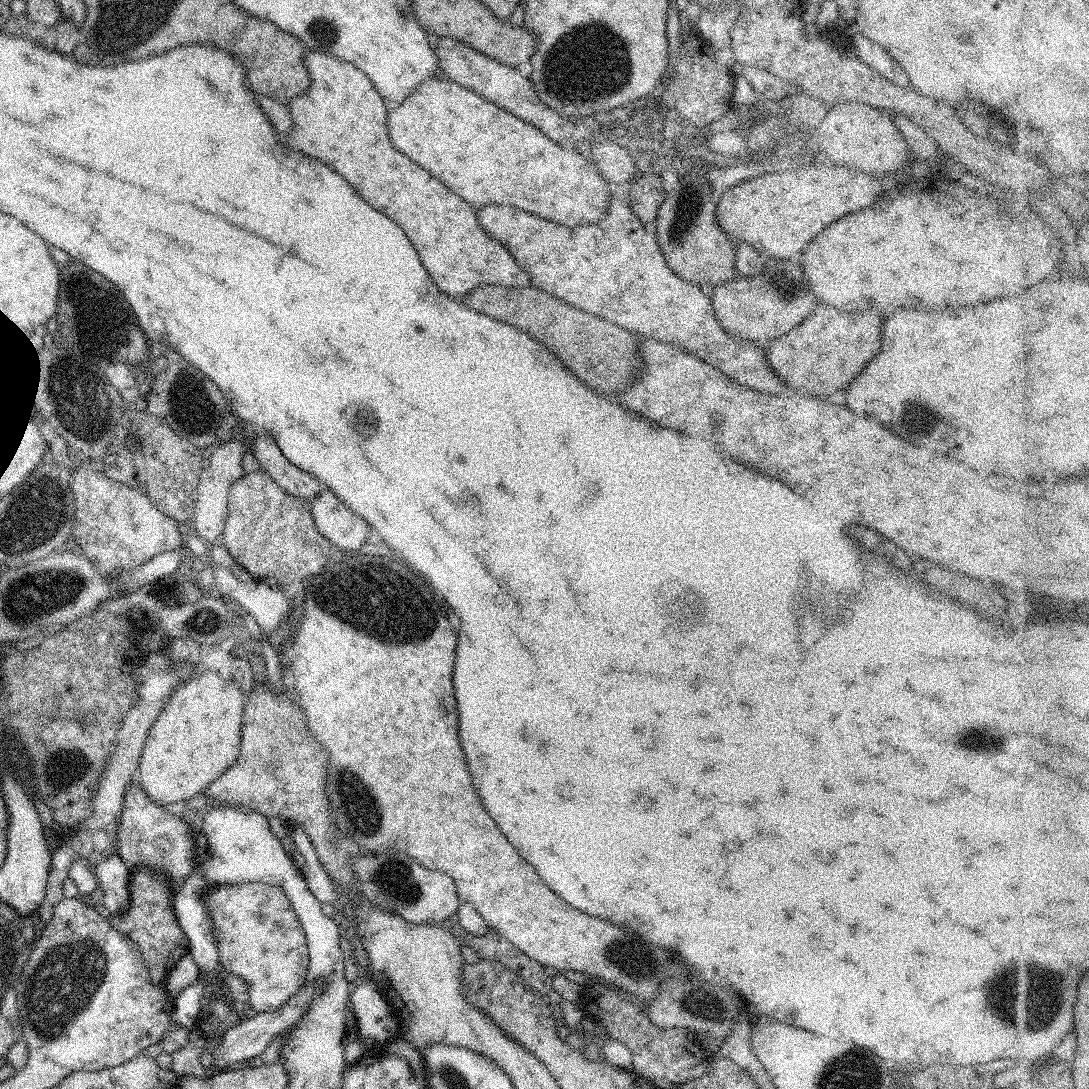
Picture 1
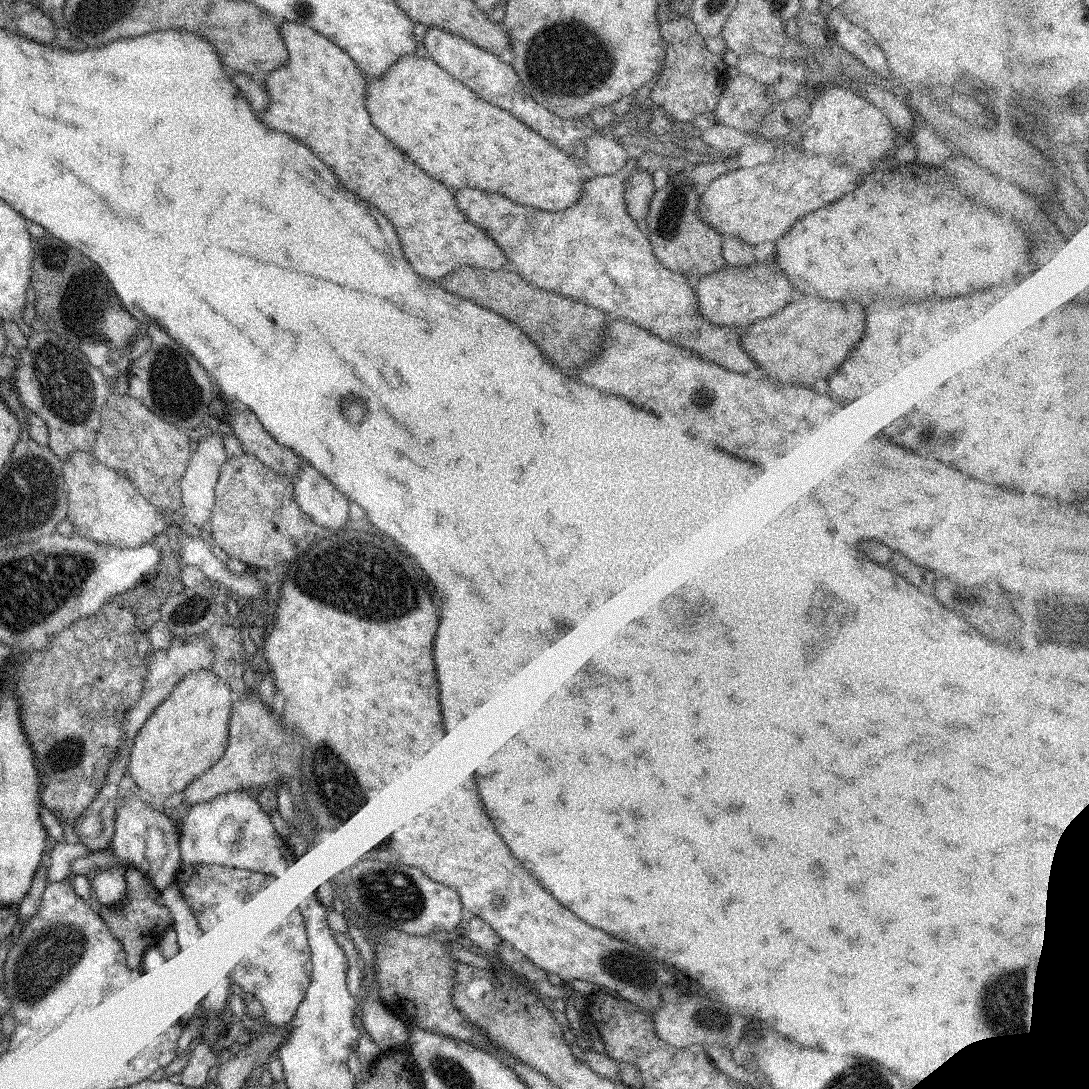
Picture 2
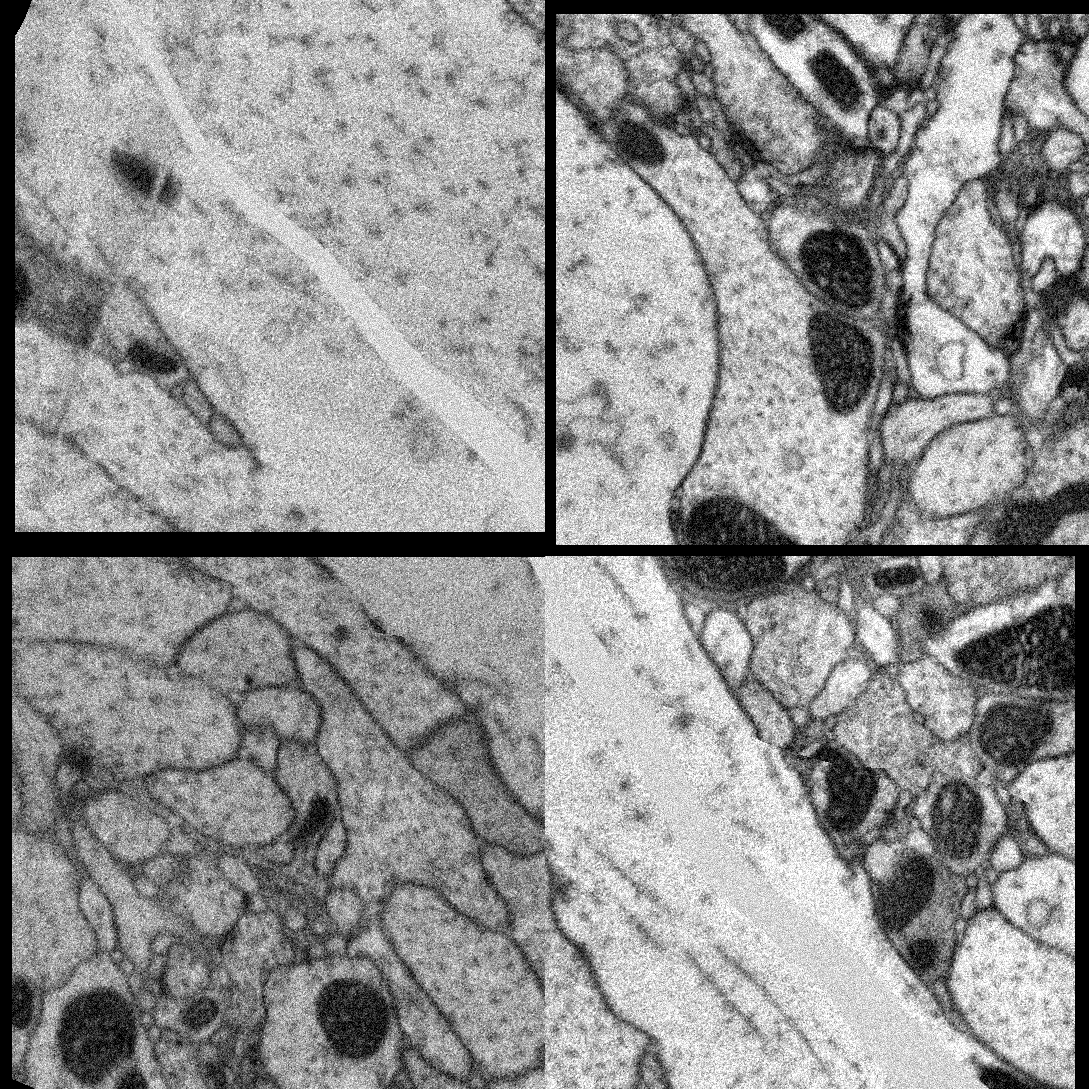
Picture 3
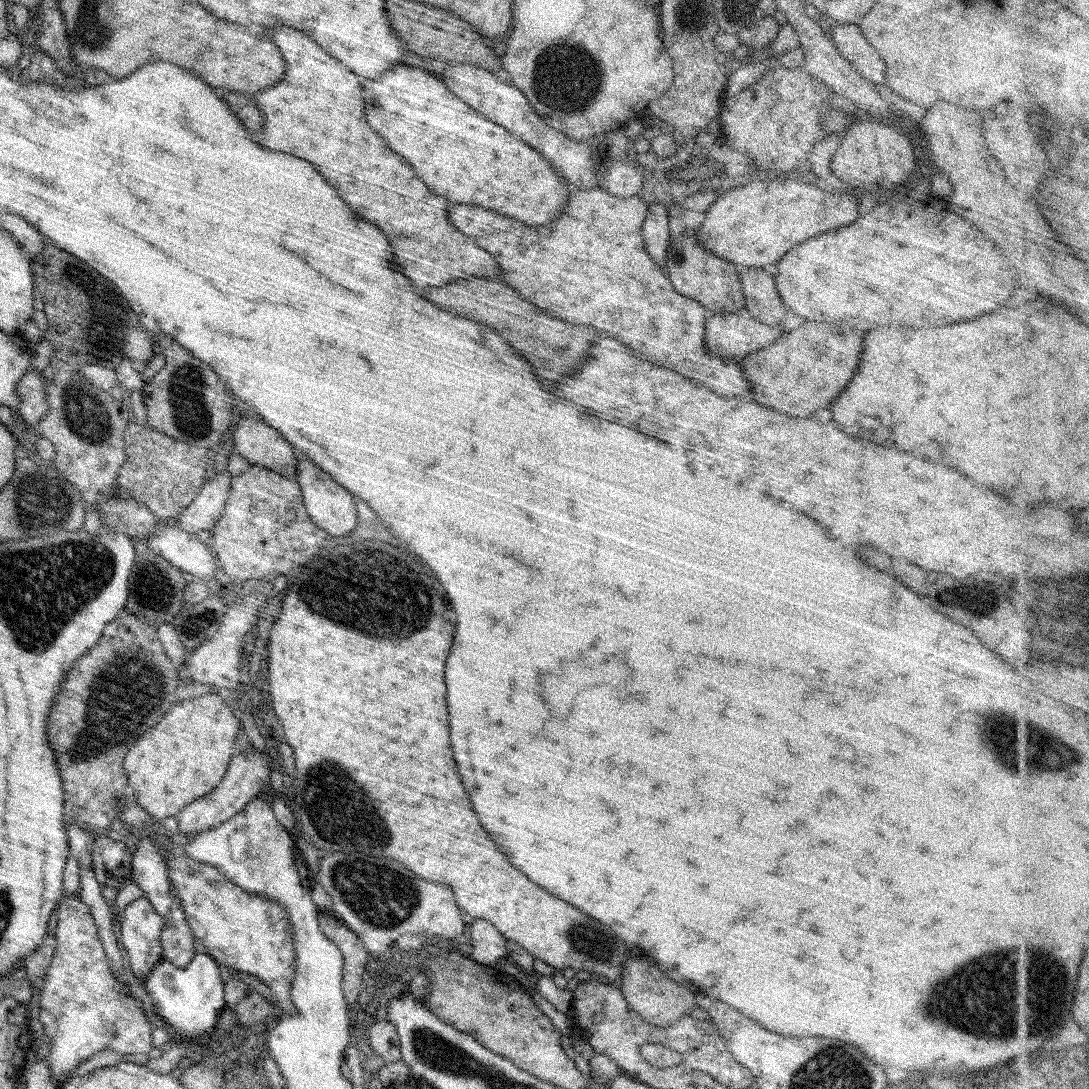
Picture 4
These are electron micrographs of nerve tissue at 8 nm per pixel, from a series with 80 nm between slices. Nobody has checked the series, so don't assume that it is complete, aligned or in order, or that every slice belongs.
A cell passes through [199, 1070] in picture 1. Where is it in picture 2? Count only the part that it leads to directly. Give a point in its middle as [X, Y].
[203, 1058]

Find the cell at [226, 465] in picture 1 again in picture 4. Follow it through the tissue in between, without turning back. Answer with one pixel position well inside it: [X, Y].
[200, 518]

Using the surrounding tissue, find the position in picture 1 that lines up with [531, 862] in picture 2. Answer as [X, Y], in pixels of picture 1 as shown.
[523, 853]

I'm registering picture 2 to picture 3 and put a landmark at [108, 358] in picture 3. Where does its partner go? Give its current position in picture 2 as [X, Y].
[1009, 590]

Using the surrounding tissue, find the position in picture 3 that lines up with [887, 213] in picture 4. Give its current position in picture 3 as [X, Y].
[128, 761]

